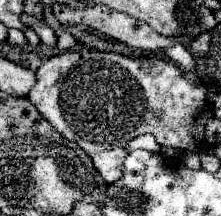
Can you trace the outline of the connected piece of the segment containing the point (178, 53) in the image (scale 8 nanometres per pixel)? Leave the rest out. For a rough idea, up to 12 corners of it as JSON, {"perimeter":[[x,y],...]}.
{"perimeter":[[180,42],[162,50],[166,60],[182,70],[194,70],[194,58]]}

